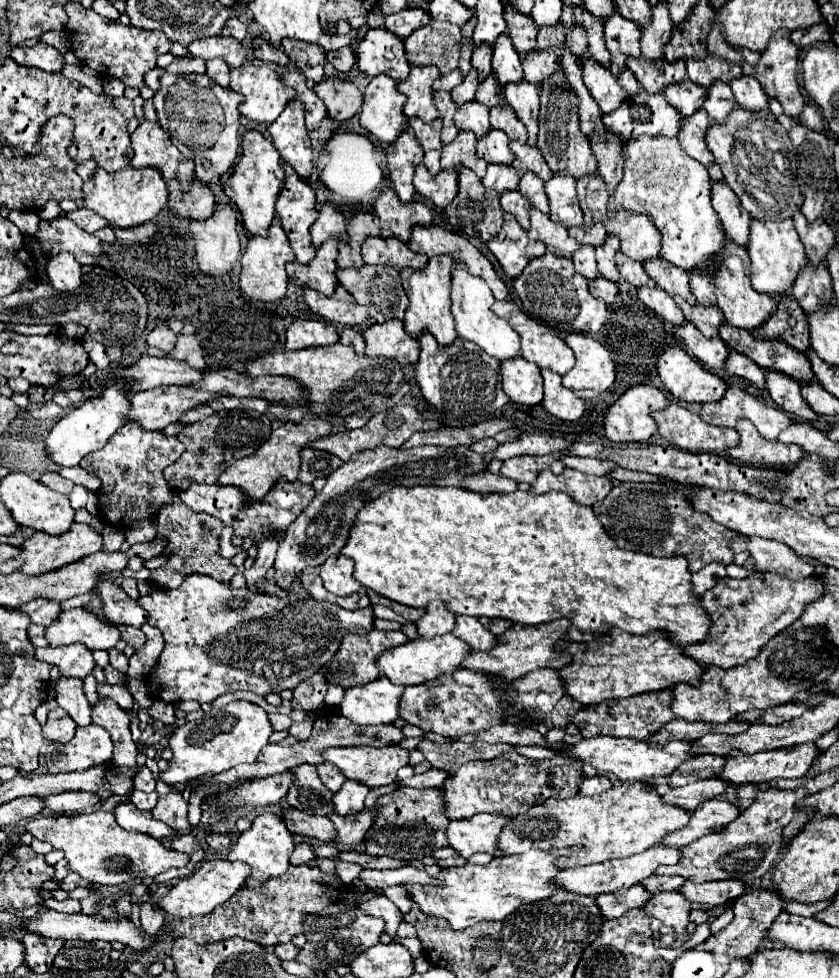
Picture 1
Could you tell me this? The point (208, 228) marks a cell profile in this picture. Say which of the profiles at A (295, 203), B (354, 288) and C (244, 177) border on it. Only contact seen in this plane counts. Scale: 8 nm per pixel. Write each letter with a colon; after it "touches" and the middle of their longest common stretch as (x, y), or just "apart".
A: apart
B: apart
C: touches (235, 207)

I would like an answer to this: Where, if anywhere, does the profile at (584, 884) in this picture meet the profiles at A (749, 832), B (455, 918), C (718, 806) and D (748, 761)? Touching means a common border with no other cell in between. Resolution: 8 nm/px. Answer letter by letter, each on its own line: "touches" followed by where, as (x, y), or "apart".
A: touches (673, 864)
B: touches (557, 881)
C: touches (670, 846)
D: apart

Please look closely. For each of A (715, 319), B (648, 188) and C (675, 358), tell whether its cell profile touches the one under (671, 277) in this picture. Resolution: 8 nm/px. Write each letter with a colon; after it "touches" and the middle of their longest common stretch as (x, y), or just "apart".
A: touches (684, 299)
B: touches (674, 264)
C: apart

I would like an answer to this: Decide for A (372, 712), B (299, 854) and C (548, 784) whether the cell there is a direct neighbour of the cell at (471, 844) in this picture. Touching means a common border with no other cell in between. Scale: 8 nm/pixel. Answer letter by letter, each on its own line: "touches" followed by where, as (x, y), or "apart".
A: apart
B: apart
C: touches (484, 812)

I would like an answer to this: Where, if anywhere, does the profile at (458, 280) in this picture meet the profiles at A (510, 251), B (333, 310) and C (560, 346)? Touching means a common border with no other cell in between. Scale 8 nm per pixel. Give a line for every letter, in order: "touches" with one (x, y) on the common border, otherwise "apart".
A: apart
B: apart
C: touches (508, 324)

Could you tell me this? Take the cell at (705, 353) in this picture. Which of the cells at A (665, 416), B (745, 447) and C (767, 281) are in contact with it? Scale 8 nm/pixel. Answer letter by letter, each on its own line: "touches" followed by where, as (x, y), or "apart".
A: apart
B: apart
C: apart

